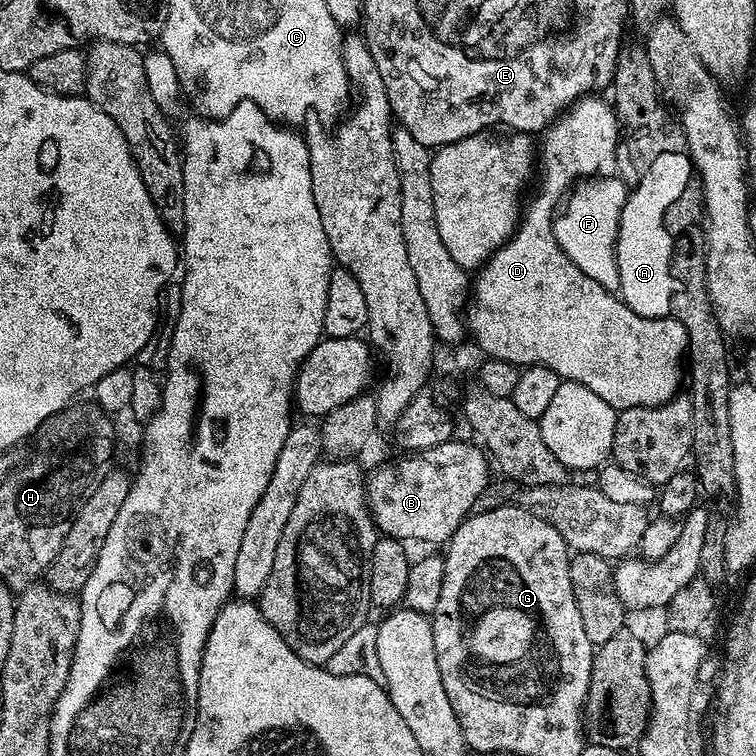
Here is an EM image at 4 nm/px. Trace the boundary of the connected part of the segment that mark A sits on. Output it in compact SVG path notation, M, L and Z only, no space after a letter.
M685 153L660 154L642 176L639 184L631 189L628 200L619 218L619 230L616 234L616 267L619 270L619 293L628 308L640 317L662 317L669 315L670 300L673 294L671 278L671 258L673 242L665 227L665 212L685 193L689 180L694 175L691 157Z

